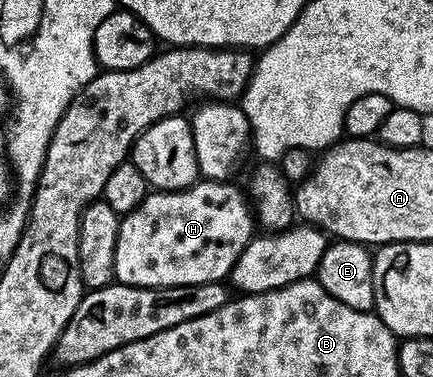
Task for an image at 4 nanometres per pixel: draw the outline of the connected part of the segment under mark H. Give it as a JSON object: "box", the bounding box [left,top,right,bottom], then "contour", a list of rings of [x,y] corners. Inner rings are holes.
{"box":[114,179,254,287],"contour":[[[200,179],[188,189],[149,192],[140,206],[120,218],[114,247],[115,280],[134,287],[224,281],[254,236],[254,210],[245,190],[234,184]]]}

